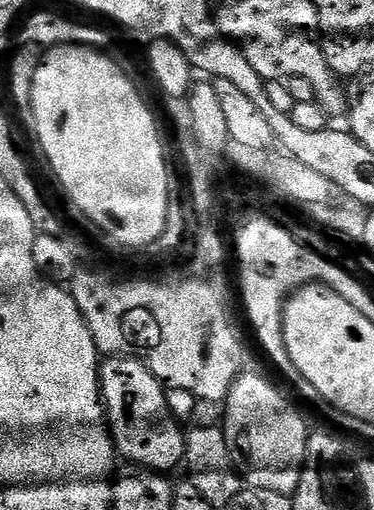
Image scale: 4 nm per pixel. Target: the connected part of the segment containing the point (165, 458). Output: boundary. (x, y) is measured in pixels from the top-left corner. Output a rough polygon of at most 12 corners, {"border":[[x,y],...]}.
{"border":[[129,356],[101,363],[117,453],[170,472],[188,438],[167,387]]}

